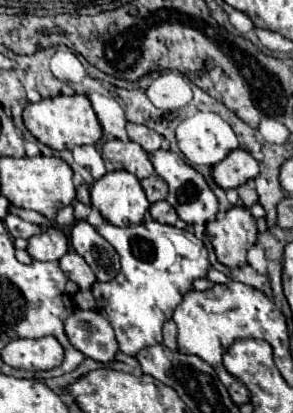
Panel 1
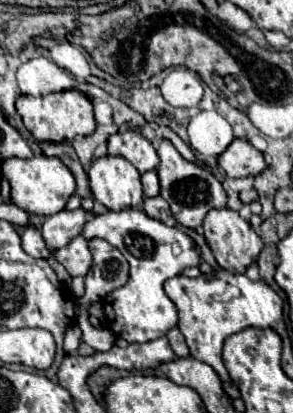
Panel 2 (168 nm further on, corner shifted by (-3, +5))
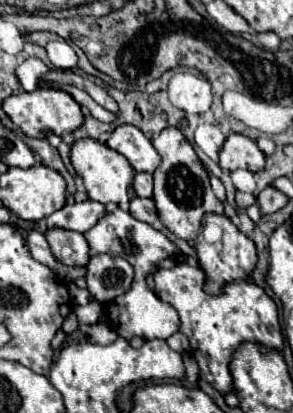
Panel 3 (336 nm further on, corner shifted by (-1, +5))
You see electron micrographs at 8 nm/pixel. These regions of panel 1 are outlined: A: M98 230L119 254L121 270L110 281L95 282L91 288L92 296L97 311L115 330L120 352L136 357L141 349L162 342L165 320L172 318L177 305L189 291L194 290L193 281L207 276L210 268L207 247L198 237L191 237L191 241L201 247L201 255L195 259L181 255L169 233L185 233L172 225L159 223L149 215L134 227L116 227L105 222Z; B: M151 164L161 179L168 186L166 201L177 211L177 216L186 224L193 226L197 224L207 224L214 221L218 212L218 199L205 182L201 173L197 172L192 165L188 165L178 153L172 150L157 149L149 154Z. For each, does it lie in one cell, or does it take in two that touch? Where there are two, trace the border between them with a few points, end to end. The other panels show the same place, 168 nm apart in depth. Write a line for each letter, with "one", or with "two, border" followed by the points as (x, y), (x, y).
A: one
B: one

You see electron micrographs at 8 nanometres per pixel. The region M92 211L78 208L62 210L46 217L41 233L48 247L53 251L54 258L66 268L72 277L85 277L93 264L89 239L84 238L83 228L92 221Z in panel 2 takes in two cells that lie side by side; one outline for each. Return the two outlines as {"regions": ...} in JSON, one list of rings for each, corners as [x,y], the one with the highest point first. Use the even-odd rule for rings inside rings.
{"regions":[[[[78,208],[77,210],[62,210],[57,214],[46,217],[42,224],[41,233],[52,251],[66,246],[72,238],[83,233],[84,225],[92,221],[95,214],[92,211]]],[[[82,234],[72,238],[66,246],[53,251],[53,255],[72,277],[85,277],[93,264],[89,239]]]]}

